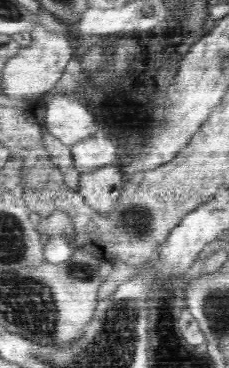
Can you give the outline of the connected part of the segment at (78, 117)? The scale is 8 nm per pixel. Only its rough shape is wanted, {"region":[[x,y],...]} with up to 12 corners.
{"region":[[49,92],[48,132],[67,146],[99,135],[91,110]]}

